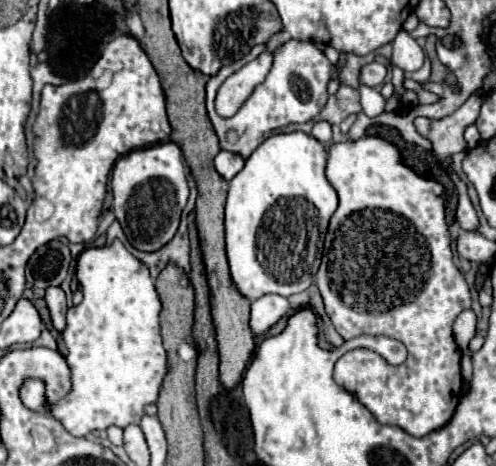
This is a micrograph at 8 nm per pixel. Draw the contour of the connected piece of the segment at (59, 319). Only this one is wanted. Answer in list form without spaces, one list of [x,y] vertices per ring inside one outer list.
[[[50,286],[46,290],[46,296],[44,296],[46,304],[48,304],[48,310],[50,310],[50,316],[52,316],[52,326],[58,330],[58,332],[64,332],[66,328],[66,294],[60,286]]]

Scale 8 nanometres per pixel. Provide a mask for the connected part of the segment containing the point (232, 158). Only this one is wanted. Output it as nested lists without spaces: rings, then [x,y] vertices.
[[[220,150],[218,156],[214,158],[214,166],[218,170],[218,174],[226,180],[232,180],[242,168],[244,168],[244,158],[236,152],[228,152],[228,150]]]

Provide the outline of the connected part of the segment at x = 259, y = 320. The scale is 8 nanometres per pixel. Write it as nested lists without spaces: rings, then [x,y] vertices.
[[[264,294],[252,302],[250,328],[258,336],[258,334],[266,332],[274,322],[278,322],[288,312],[290,312],[288,298],[284,298],[280,294]]]

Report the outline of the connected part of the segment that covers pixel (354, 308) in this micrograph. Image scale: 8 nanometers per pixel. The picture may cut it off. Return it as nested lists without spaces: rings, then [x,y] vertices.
[[[380,136],[332,144],[328,150],[326,178],[340,198],[338,210],[330,218],[322,264],[316,274],[326,314],[344,340],[362,334],[388,336],[400,340],[410,352],[410,360],[392,366],[374,350],[350,350],[336,362],[334,378],[342,388],[354,392],[378,422],[400,426],[416,438],[426,436],[452,418],[462,396],[460,350],[452,338],[452,324],[456,316],[472,304],[470,288],[452,262],[452,236],[446,224],[444,206],[446,188],[432,178],[418,176],[404,164],[398,146]]]

